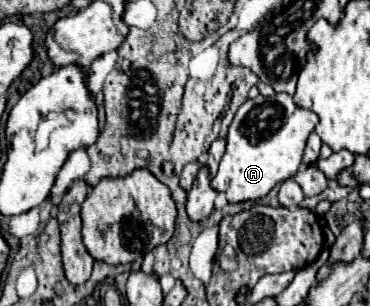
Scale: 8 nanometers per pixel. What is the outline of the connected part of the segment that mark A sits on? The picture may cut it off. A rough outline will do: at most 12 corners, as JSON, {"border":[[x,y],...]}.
{"border":[[245,100],[213,188],[231,204],[297,174],[319,116]]}

